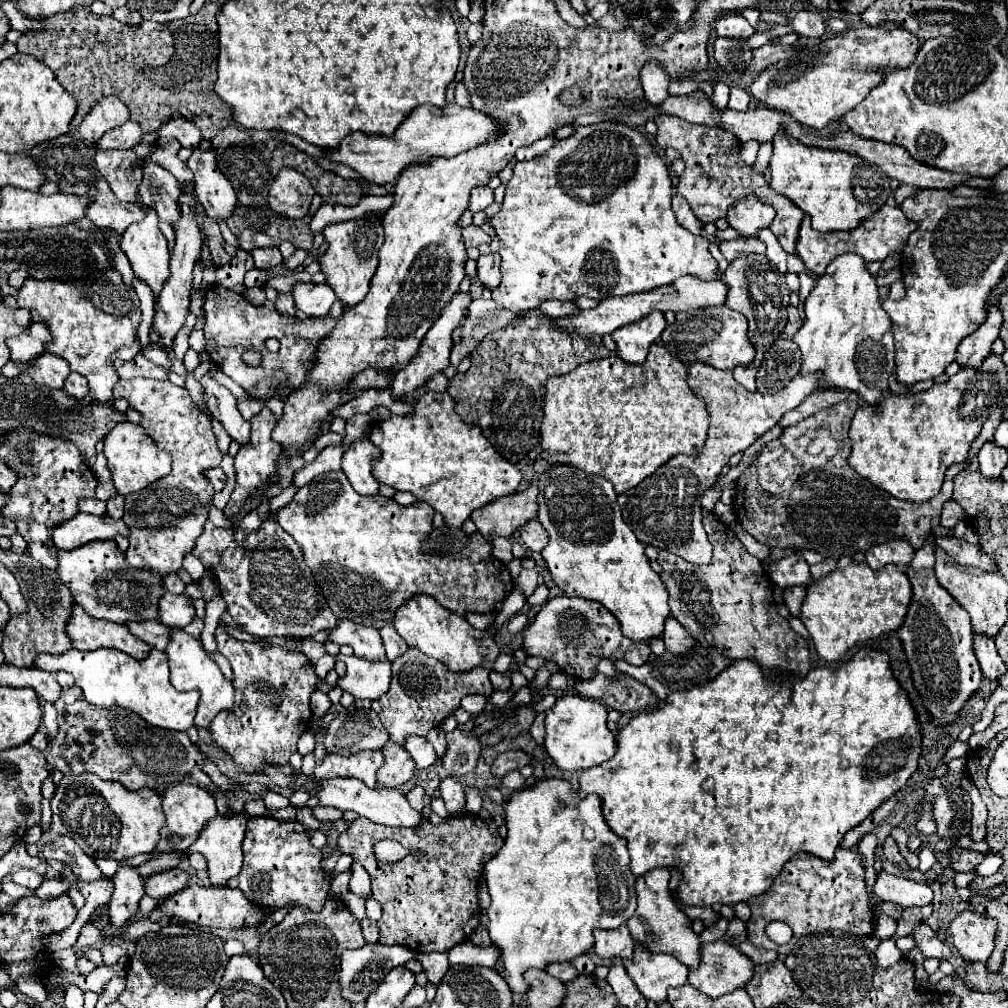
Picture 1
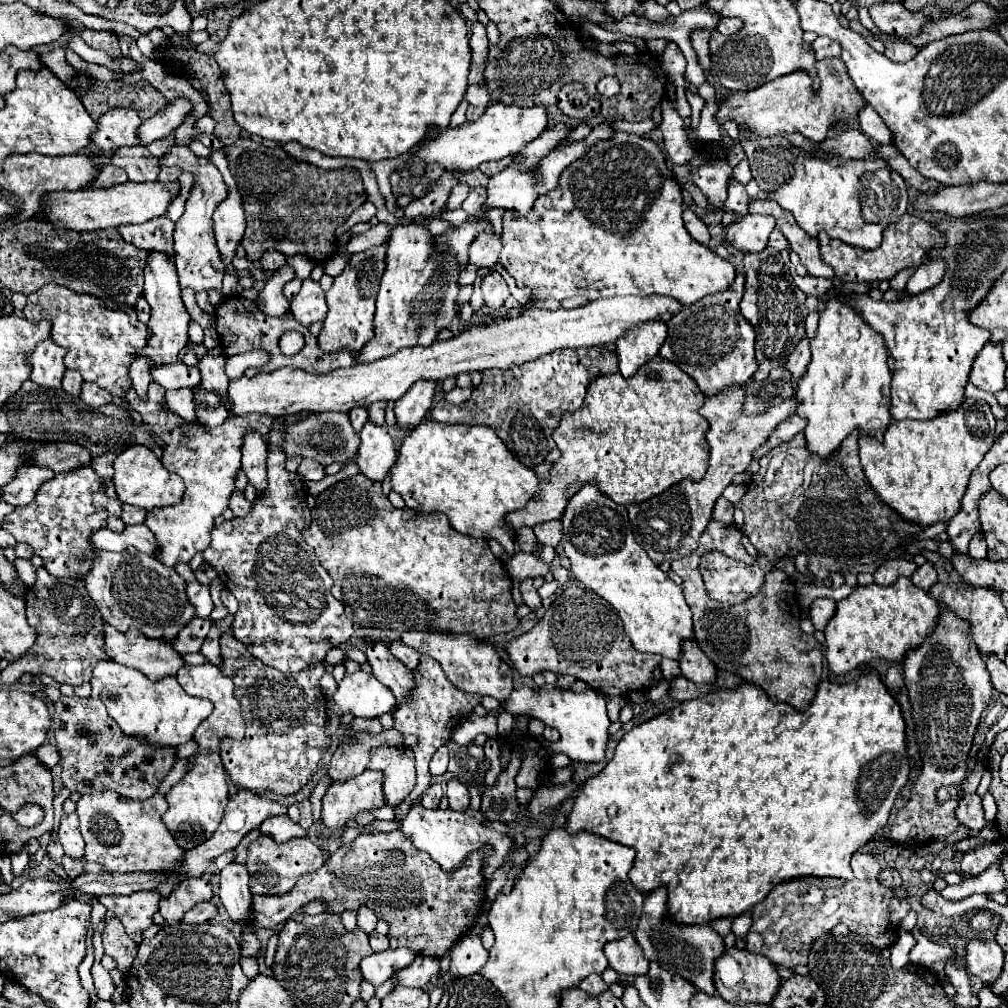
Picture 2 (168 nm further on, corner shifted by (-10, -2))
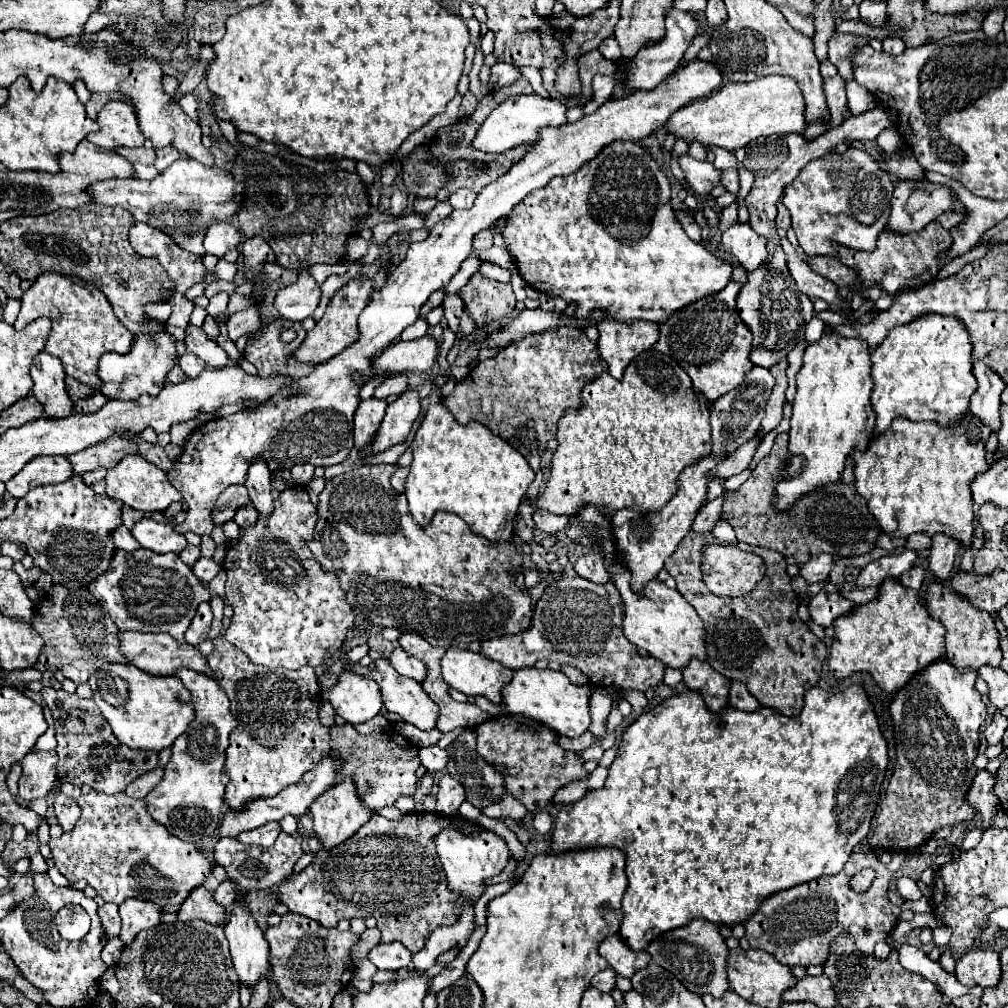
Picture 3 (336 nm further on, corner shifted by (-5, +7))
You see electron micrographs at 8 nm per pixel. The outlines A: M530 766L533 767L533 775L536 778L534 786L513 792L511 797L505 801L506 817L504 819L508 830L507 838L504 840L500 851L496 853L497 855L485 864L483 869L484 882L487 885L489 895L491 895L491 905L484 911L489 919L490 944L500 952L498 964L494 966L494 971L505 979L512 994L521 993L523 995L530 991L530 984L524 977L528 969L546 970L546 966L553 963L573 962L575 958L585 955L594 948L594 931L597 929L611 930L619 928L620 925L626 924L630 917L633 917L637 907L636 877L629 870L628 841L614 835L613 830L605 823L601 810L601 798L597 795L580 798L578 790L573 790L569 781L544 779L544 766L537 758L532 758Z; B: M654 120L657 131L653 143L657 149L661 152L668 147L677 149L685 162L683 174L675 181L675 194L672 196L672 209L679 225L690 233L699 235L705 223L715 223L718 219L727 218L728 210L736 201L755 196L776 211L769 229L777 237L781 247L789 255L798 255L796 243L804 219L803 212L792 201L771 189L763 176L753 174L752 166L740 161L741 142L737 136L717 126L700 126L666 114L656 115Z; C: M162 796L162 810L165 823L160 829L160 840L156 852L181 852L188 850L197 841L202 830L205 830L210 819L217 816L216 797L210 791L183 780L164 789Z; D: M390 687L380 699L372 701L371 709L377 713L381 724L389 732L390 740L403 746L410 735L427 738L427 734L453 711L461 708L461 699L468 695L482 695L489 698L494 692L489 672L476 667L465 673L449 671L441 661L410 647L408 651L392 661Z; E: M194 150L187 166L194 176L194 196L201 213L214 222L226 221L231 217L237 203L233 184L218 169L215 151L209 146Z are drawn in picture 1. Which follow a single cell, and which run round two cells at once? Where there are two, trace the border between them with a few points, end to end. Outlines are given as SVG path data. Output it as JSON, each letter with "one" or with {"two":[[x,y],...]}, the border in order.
{"A":"one","B":{"two":[[675,193],[678,193],[686,201],[692,213],[703,224]]},"C":"one","D":"one","E":"one"}

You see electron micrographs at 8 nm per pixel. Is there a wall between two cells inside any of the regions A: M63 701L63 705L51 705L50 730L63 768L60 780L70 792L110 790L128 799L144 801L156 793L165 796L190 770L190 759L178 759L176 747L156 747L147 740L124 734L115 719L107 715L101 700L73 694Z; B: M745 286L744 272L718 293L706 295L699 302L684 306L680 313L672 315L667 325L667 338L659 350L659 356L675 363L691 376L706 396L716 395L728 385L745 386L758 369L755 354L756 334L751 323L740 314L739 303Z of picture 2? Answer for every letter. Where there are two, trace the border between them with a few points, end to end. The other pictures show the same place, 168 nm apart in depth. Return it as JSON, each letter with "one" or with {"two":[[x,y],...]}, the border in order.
{"A":{"two":[[178,759],[160,781],[157,787],[158,792]]},"B":"one"}

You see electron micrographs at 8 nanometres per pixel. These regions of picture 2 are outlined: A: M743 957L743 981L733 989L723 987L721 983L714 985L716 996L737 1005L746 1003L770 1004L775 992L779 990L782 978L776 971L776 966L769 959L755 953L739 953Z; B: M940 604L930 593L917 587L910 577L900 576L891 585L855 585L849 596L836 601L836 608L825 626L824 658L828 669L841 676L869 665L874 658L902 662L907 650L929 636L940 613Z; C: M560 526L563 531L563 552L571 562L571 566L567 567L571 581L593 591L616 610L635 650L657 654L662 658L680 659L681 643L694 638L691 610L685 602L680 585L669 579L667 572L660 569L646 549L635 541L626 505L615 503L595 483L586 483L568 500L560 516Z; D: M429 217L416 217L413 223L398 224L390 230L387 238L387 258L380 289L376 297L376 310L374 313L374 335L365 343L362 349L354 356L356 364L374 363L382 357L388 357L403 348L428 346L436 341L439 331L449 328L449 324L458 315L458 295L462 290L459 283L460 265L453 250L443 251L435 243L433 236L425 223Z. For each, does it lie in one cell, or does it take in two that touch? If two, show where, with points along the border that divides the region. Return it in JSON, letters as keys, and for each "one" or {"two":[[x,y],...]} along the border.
{"A":"one","B":"one","C":"one","D":"one"}

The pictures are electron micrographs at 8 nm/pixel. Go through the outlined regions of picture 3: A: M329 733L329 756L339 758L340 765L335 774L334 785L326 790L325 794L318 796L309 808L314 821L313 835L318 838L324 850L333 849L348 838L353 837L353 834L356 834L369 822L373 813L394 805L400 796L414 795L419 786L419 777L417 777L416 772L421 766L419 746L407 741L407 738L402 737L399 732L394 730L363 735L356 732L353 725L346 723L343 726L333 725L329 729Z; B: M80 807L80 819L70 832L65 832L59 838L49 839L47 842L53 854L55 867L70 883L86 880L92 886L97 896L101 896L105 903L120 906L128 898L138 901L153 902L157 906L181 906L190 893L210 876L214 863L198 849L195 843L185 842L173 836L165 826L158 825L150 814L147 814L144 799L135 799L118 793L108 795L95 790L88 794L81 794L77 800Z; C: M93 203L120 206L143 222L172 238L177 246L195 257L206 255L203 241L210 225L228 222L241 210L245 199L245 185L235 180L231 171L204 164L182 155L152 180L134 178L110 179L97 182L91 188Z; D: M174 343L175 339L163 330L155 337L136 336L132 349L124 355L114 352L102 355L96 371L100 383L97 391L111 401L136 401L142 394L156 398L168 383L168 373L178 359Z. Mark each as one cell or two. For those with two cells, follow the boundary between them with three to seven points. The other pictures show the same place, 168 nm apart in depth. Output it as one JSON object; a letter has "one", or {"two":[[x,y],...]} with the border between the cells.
{"A":{"two":[[334,785],[348,777],[354,786],[354,792],[358,800],[373,812]]},"B":"one","C":"one","D":"one"}

